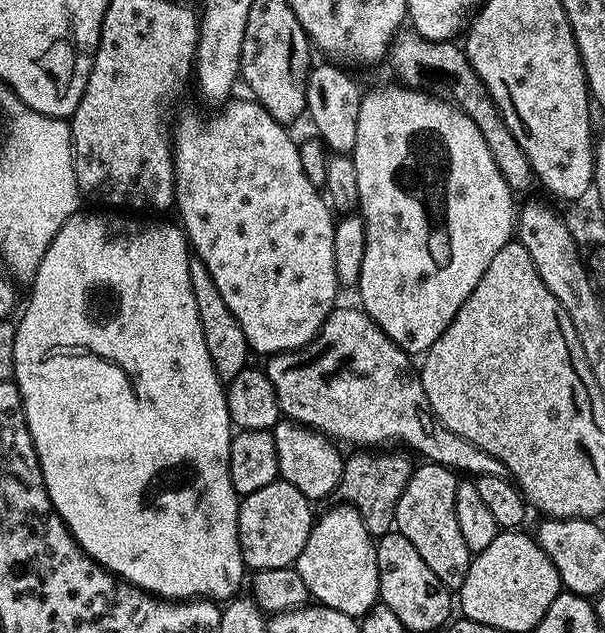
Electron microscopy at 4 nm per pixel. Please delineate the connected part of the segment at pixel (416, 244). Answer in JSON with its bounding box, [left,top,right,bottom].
[353,87,517,353]

